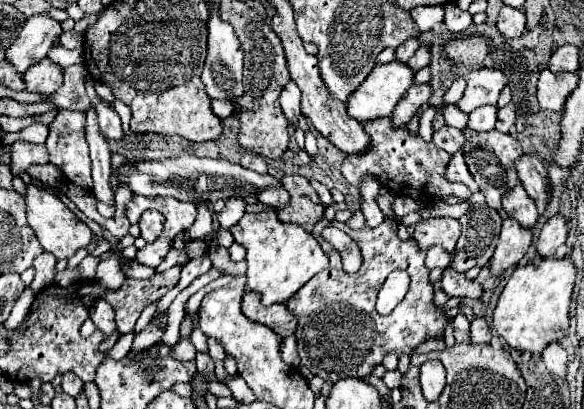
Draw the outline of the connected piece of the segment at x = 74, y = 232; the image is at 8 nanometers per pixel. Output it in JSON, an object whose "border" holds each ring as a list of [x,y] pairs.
{"border":[[[28,185],[28,197],[26,197],[26,213],[28,213],[28,225],[32,227],[34,235],[38,237],[42,249],[46,253],[52,253],[56,259],[70,259],[74,253],[82,247],[88,247],[92,243],[92,229],[70,209],[62,199],[58,199],[52,193],[46,193],[38,185]]]}

